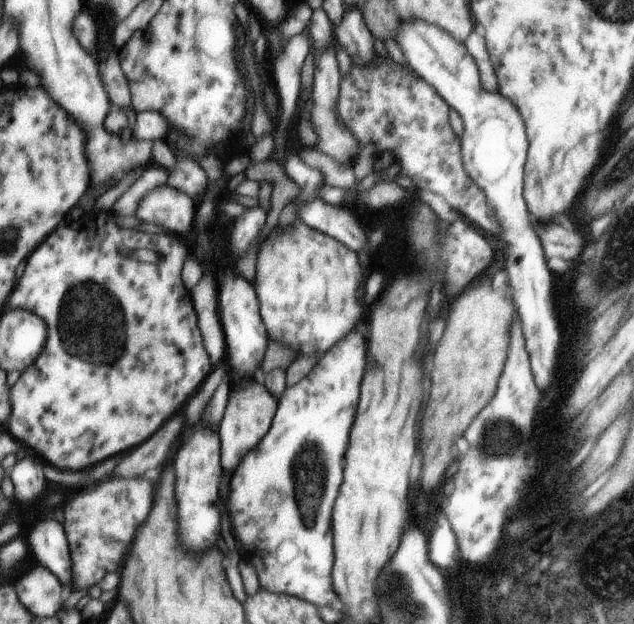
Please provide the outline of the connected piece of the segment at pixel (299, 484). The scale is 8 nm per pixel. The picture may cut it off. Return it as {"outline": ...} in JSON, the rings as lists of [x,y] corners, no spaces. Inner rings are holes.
{"outline":[[[360,320],[360,324],[350,336],[346,336],[346,340],[340,340],[340,344],[334,344],[334,348],[326,352],[322,362],[308,378],[304,378],[300,384],[292,386],[284,394],[282,408],[276,416],[270,436],[262,440],[260,448],[254,448],[254,452],[246,456],[230,484],[230,512],[234,520],[234,534],[244,544],[244,548],[254,548],[252,552],[260,552],[254,554],[254,564],[260,572],[262,586],[270,592],[302,596],[304,600],[320,606],[330,606],[336,600],[330,582],[330,572],[334,564],[332,506],[342,484],[344,454],[350,444],[350,430],[358,408],[360,380],[366,366],[370,366],[370,358],[366,356],[366,340],[364,334],[360,334],[362,330],[364,322]]]}

